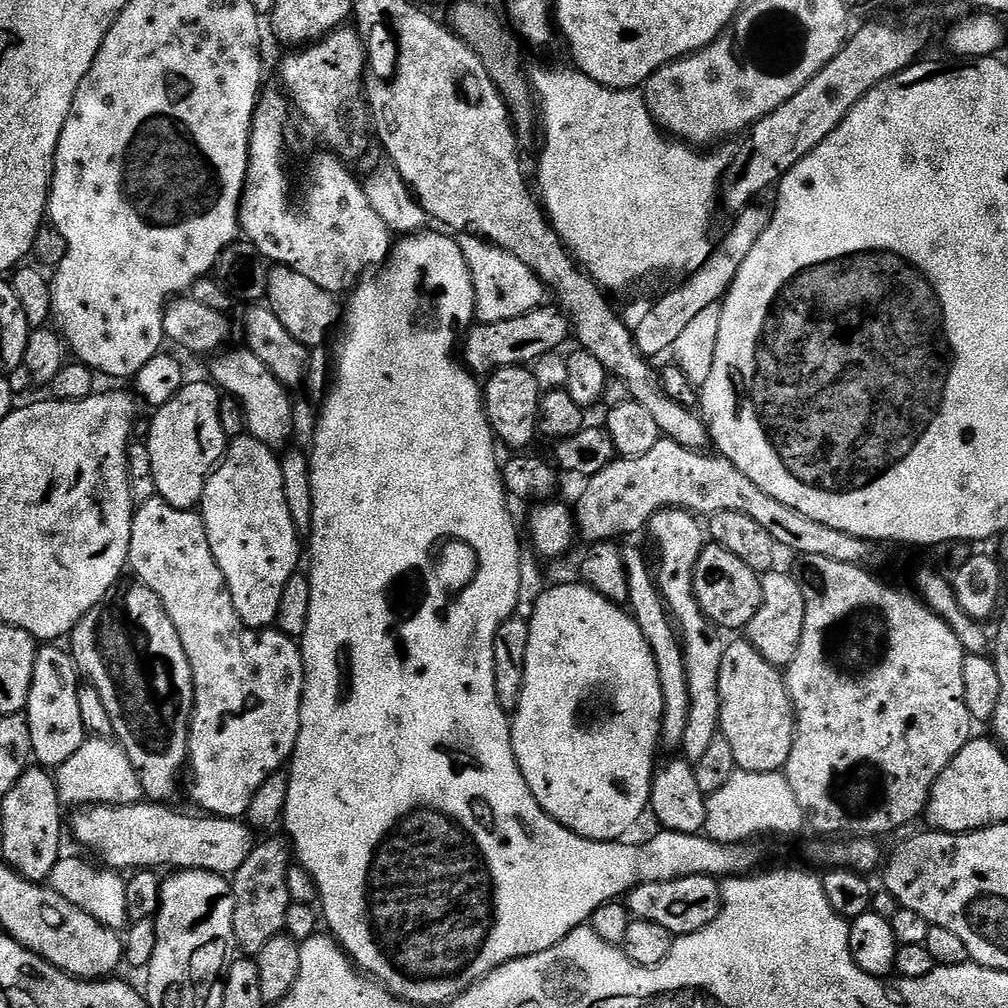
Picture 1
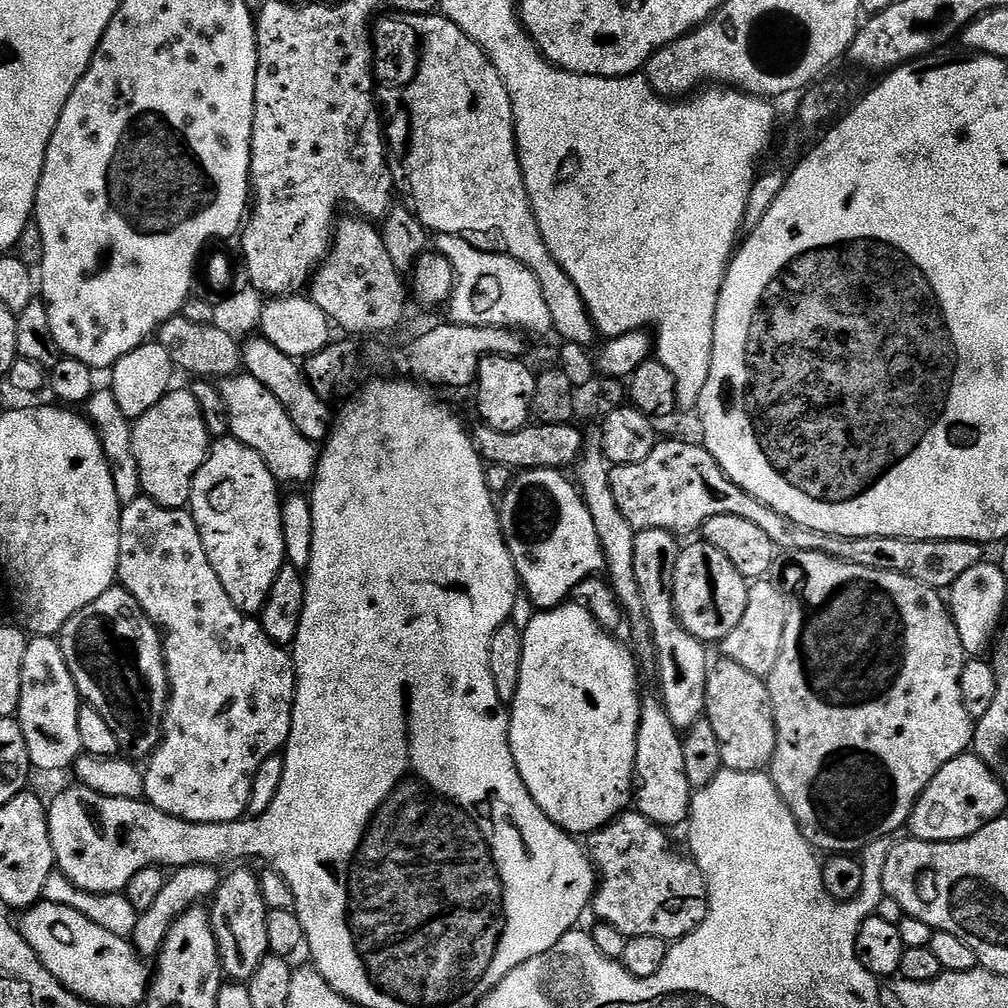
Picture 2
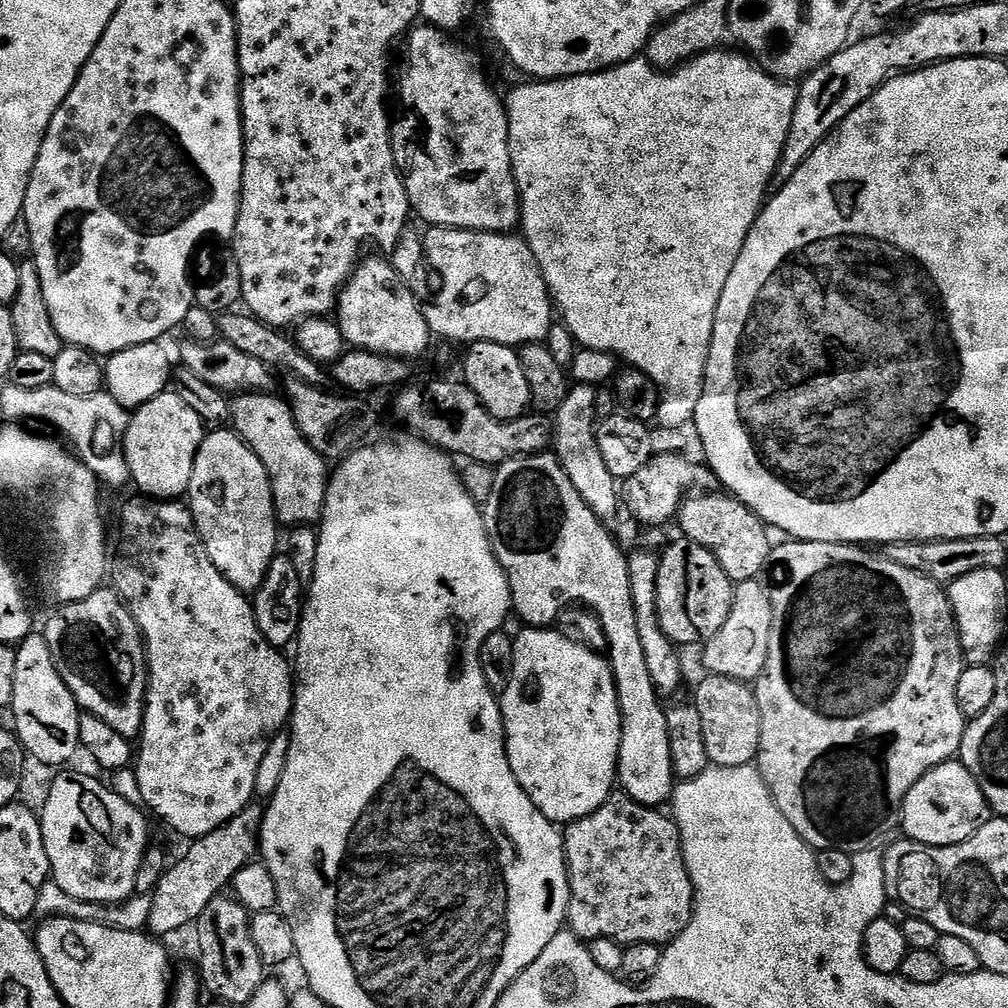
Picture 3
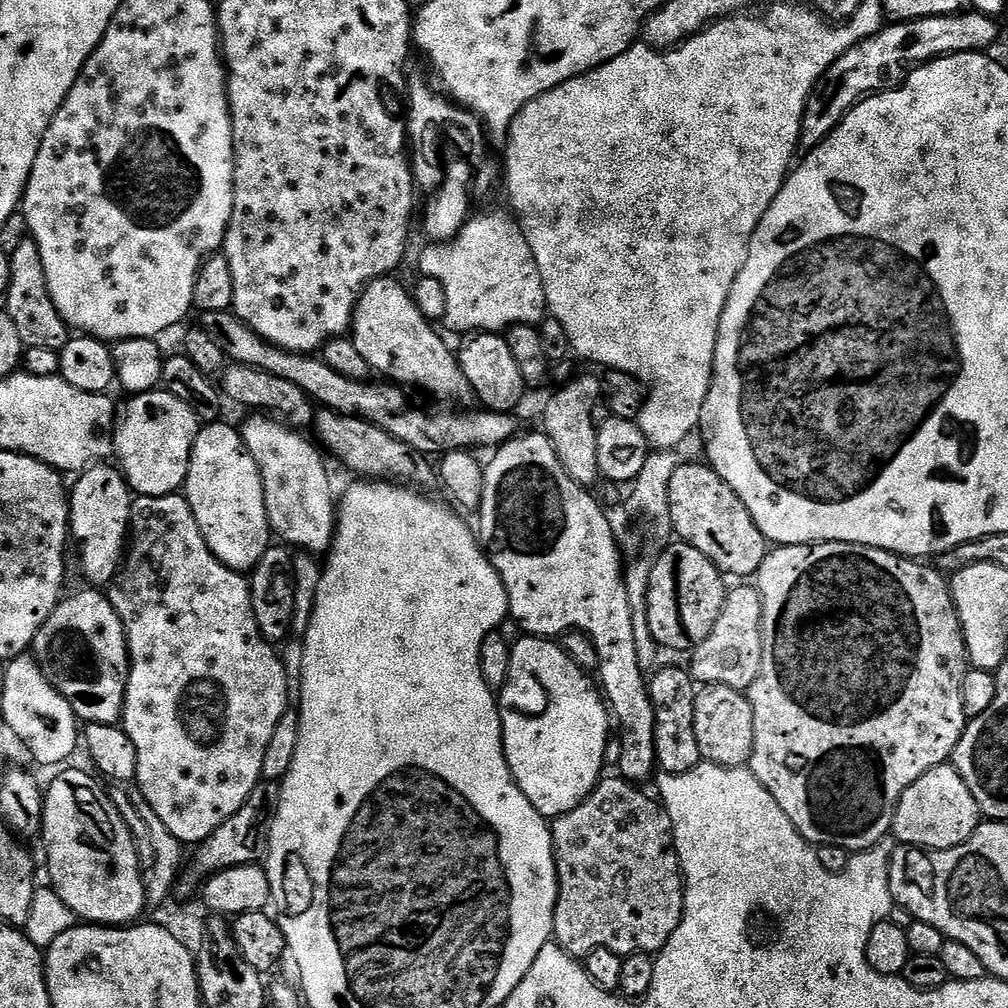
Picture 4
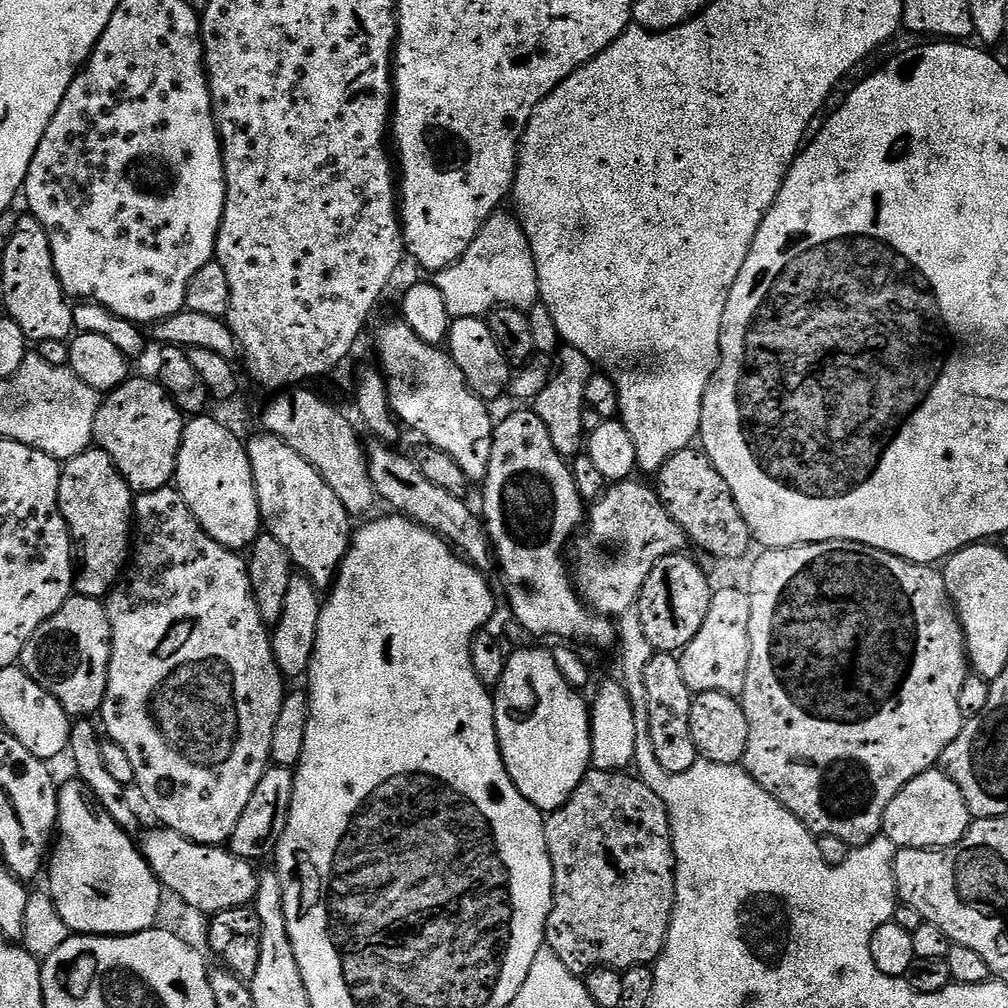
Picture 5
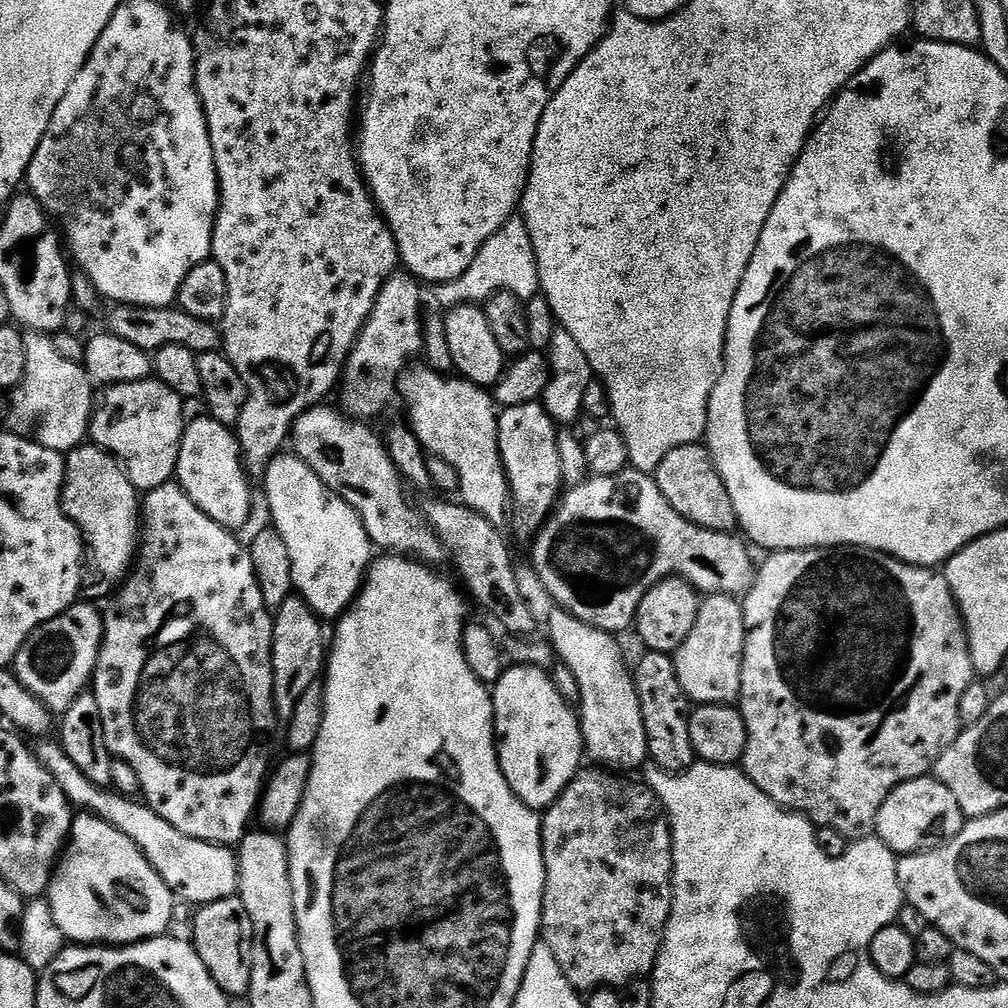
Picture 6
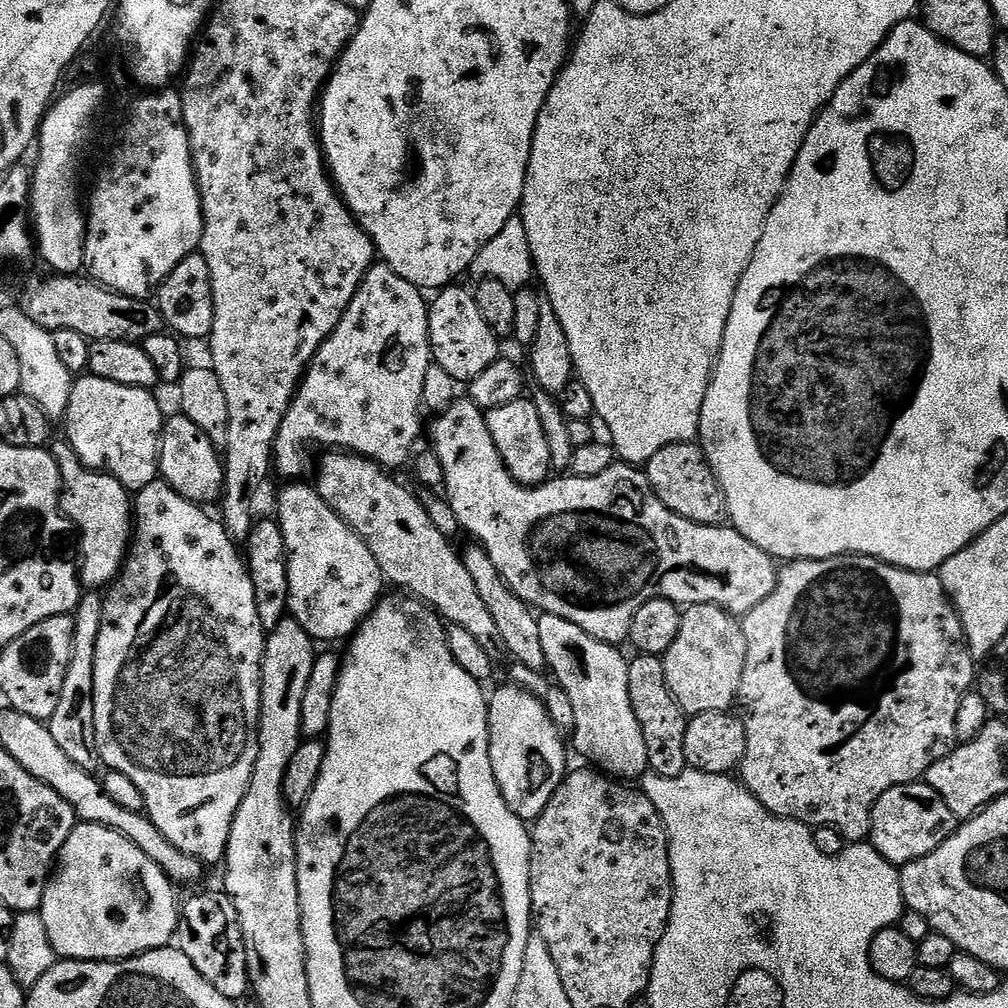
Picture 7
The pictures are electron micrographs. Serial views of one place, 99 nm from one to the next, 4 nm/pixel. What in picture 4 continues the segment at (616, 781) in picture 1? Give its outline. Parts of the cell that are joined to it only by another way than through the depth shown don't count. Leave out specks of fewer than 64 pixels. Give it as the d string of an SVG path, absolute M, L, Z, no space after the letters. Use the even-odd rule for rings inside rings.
M521 635L510 654L510 674L499 689L500 721L504 735L504 757L512 771L512 780L530 798L534 810L546 818L555 818L574 810L593 792L605 775L606 750L610 743L608 731L613 731L610 709L591 675L583 672L565 654L555 639Z

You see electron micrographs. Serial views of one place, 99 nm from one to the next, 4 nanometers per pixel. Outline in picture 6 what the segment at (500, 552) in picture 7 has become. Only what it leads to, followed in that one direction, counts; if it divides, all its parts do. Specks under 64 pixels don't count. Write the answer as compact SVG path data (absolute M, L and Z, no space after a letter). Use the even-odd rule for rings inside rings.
M421 366L412 380L412 389L408 392L408 419L413 434L428 456L442 458L442 462L450 462L460 479L459 499L468 508L482 514L494 525L503 525L506 513L510 508L508 478L504 474L504 466L500 462L498 446L498 405L491 391L469 380L455 378L435 372L434 369ZM631 466L613 476L592 476L582 481L580 485L569 487L561 495L556 507L552 510L552 515L549 516L543 528L535 533L530 547L532 547L532 568L536 571L541 586L548 591L549 598L556 603L553 605L557 609L569 612L571 616L586 622L590 626L613 634L621 634L620 632L626 631L627 628L629 631L635 625L636 611L642 602L642 598L646 598L646 594L659 580L664 580L668 576L681 576L687 584L692 585L701 594L734 596L737 598L743 597L756 582L757 565L752 564L752 556L748 553L749 545L739 535L730 532L706 530L705 528L699 528L696 524L691 524L689 520L682 518L682 514L678 514L678 510L674 510L674 506L670 506L670 502L666 502L662 490L658 490L655 479L649 473L638 472Z

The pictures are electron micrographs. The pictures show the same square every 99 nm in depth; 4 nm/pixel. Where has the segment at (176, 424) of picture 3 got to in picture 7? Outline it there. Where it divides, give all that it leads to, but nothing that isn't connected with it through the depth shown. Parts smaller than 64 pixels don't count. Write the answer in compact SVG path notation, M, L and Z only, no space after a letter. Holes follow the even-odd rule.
M84 374L73 383L68 412L62 417L62 425L68 431L66 441L81 463L113 476L132 494L153 484L160 470L160 436L166 412L152 395L147 388L122 386Z

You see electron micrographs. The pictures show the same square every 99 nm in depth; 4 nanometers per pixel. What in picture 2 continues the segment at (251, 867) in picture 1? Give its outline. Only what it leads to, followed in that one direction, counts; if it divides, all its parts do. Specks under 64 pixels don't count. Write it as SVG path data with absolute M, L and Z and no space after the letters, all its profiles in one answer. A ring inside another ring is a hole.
M244 866L233 867L233 872L221 879L220 889L210 904L212 929L220 946L220 967L232 982L247 982L269 955L266 924L270 909L262 896L260 877L255 871L240 867Z

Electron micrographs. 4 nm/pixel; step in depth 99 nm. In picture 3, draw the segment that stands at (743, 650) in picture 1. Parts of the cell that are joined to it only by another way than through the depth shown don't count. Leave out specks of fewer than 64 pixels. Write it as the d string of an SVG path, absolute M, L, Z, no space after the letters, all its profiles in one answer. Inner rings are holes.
M711 674L696 688L694 703L702 717L702 738L706 738L706 754L718 768L737 768L752 764L760 753L762 718L756 693L743 680L731 680Z

